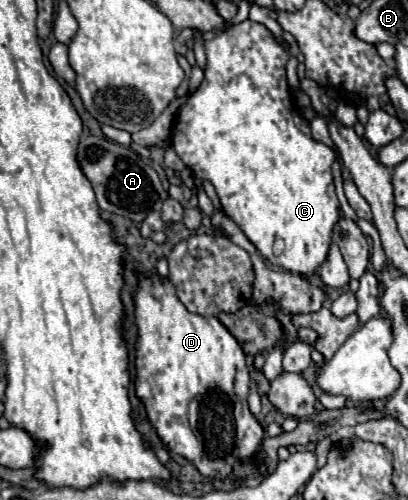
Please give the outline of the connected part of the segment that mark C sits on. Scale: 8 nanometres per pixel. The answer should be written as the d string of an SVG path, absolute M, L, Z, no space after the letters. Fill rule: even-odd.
M252 21L232 25L232 29L206 41L204 47L204 81L180 109L180 127L172 131L172 147L194 177L212 181L224 213L244 231L262 259L290 273L310 277L328 259L332 229L340 217L330 173L336 155L330 147L314 141L308 121L296 109L290 109L292 97L286 81L288 53L264 25ZM276 241L284 243L280 253L274 249Z

